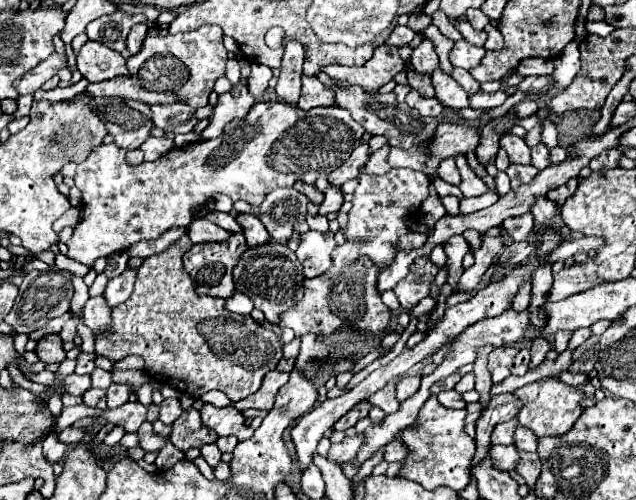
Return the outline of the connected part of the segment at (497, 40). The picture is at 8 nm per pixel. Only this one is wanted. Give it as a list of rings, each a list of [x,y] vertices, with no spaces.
[[[486,25],[484,31],[488,33],[488,41],[484,45],[488,51],[500,51],[500,49],[504,49],[504,37],[502,37],[502,33],[496,27]]]

